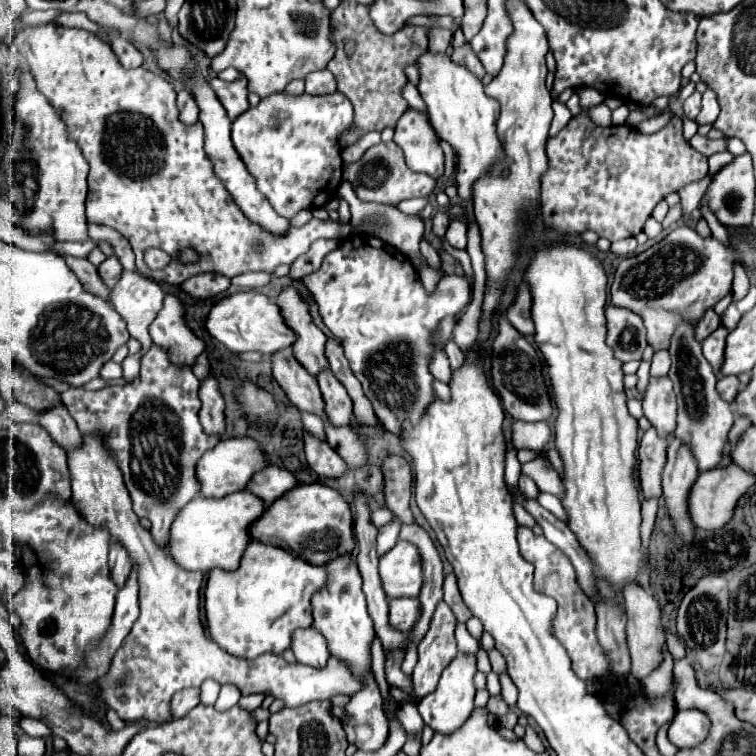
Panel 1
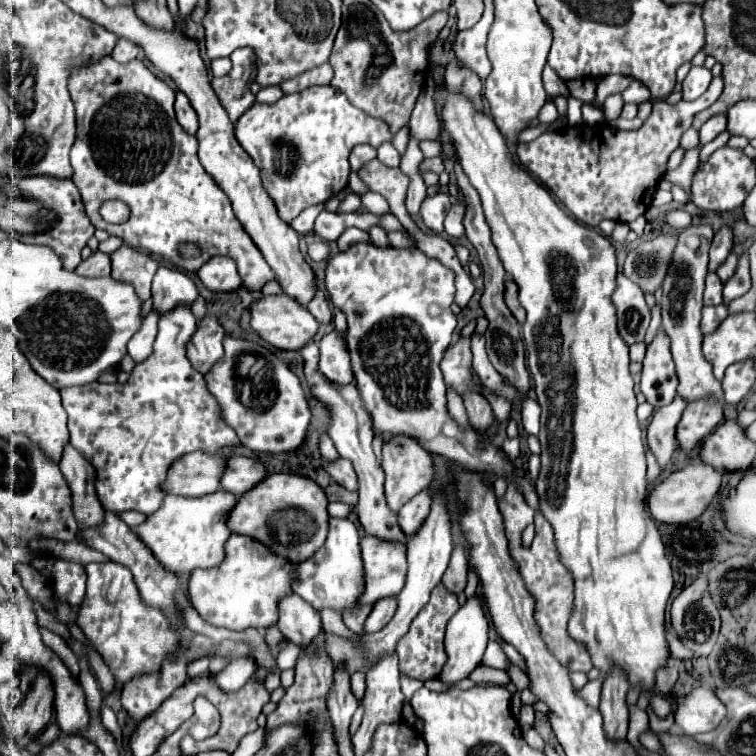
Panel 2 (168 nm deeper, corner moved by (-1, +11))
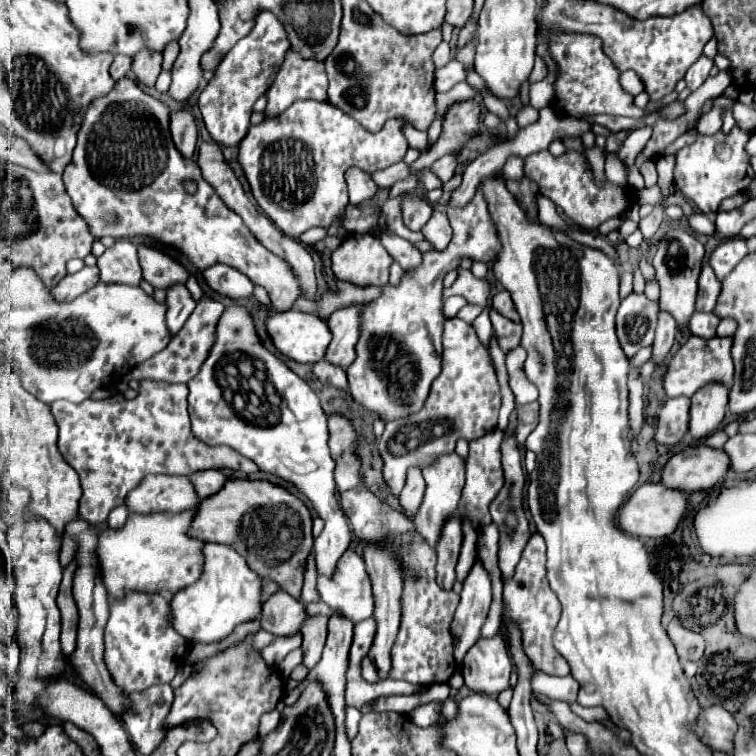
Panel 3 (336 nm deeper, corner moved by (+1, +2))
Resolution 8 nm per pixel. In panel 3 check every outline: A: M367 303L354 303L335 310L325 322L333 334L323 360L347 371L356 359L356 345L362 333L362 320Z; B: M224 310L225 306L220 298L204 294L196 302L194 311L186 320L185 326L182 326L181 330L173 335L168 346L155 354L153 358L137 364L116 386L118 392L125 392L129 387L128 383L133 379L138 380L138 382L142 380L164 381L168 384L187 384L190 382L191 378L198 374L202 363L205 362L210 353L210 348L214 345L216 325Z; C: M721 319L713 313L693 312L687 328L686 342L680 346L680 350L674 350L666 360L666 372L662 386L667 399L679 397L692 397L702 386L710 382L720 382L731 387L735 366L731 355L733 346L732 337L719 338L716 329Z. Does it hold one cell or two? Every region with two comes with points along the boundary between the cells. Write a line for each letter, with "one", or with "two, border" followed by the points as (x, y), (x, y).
A: one
B: one
C: two, border (688, 334), (705, 338), (716, 336)

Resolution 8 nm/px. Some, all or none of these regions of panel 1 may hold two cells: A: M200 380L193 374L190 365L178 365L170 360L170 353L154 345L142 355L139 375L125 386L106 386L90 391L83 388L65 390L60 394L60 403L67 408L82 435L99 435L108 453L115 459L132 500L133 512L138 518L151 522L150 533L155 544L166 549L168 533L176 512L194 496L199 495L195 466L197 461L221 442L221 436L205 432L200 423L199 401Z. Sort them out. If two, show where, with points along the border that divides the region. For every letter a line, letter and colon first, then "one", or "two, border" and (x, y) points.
A: one

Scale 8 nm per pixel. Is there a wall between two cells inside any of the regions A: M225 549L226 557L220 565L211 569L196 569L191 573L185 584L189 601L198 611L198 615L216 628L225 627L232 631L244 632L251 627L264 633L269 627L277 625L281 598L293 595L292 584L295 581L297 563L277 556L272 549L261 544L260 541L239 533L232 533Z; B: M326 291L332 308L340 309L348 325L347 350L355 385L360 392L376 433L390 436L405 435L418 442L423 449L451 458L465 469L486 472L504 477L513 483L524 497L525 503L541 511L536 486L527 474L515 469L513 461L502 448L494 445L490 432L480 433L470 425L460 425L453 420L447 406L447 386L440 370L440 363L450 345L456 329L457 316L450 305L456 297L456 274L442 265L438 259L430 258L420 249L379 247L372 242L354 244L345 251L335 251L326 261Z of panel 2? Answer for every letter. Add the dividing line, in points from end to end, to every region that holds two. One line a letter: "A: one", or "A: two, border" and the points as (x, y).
A: one
B: one

